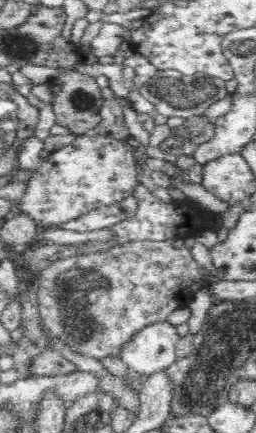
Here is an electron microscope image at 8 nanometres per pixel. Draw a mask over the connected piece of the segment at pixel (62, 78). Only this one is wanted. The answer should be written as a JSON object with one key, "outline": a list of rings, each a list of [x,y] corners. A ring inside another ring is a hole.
{"outline":[[[69,69],[56,78],[53,83],[53,110],[56,114],[56,123],[69,130],[75,136],[81,136],[93,130],[101,121],[100,108],[104,99],[94,77]]]}

